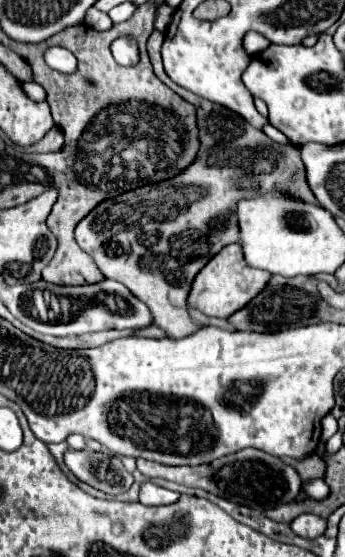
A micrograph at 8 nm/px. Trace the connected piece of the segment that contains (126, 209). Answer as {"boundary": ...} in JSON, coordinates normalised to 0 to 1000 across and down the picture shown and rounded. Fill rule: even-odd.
{"boundary":[[[449,54],[426,75],[449,136],[525,176],[571,190],[583,273],[571,287],[501,323],[432,330],[281,366],[229,399],[229,442],[258,460],[270,460],[310,499],[362,510],[403,539],[432,549],[449,571],[449,585],[484,592],[501,607],[542,607],[588,589],[588,582],[548,567],[542,549],[542,531],[565,496],[652,438],[693,431],[687,363],[774,348],[791,338],[814,338],[843,355],[855,352],[861,359],[884,359],[919,370],[930,366],[890,330],[867,262],[803,259],[675,197],[594,180],[496,147],[472,126],[461,97],[467,79],[472,61]],[[496,334],[565,338],[501,341]],[[583,338],[594,338],[594,352],[583,352]],[[536,345],[548,345],[548,359],[565,363],[513,381],[513,370],[525,370],[525,359],[536,359]],[[501,381],[513,381],[507,391],[472,395],[472,388],[501,388]]]}

